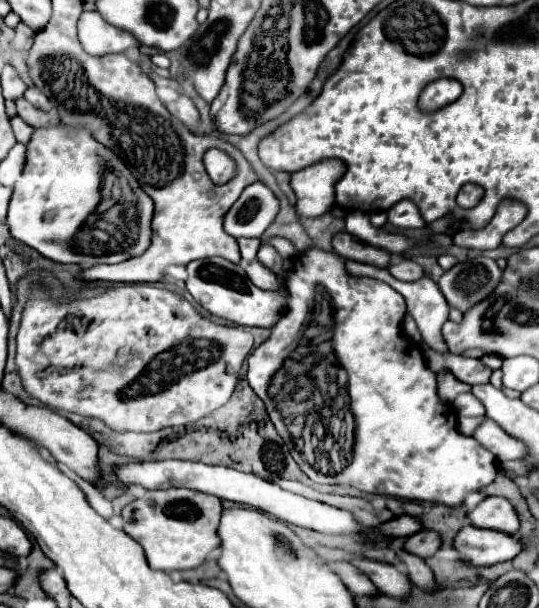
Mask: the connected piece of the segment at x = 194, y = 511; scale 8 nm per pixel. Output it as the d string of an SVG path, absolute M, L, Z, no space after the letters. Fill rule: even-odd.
M169 487L145 491L123 511L123 531L131 535L145 551L149 567L159 571L185 571L199 567L207 555L221 545L217 525L223 507L219 497L187 487Z

